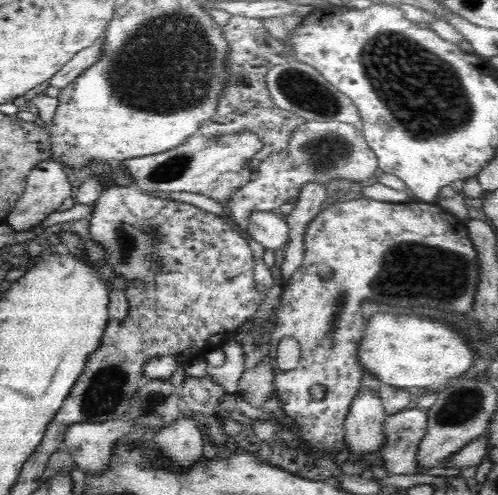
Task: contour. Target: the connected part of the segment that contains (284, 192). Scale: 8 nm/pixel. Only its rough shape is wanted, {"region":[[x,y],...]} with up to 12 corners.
{"region":[[310,119],[224,202],[241,233],[310,181],[364,182],[362,129]]}

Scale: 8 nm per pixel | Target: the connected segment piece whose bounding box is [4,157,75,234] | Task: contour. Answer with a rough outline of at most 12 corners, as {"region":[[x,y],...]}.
{"region":[[54,157],[28,174],[23,194],[4,224],[42,228],[75,189]]}

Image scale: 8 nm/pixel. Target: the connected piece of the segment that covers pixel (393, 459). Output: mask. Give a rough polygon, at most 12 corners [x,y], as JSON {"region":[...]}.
{"region":[[400,409],[383,422],[377,452],[389,474],[423,473],[439,479],[460,469],[420,470],[416,455],[428,426],[424,409]]}

